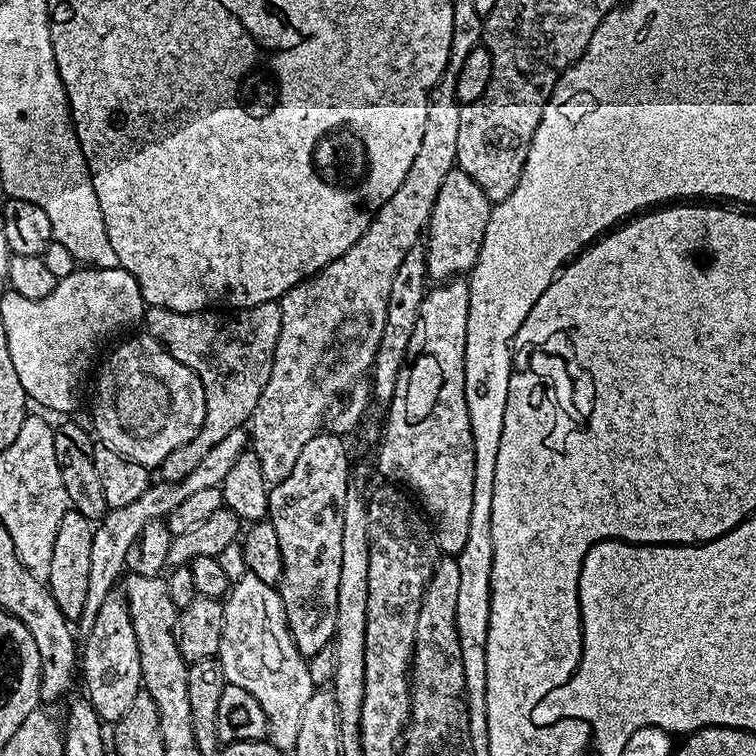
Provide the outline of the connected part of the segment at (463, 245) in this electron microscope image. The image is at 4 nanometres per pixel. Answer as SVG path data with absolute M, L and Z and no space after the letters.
M458 167L446 174L442 190L438 190L438 198L434 198L434 210L430 210L426 229L428 245L423 245L422 248L428 275L433 281L443 282L471 273L482 250L482 241L493 207L493 201L486 198L482 188L478 186L478 182L474 182L474 178L470 178L470 174Z

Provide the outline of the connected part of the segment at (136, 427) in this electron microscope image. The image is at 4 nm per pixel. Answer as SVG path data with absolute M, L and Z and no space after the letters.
M141 334L122 341L101 362L96 372L96 389L92 392L92 424L100 435L99 443L138 462L143 468L159 469L170 450L178 450L191 442L194 434L198 434L205 414L206 398L202 382L150 335Z

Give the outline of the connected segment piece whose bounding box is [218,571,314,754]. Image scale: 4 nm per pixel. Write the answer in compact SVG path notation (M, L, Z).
M249 571L231 585L223 605L218 659L224 679L234 686L242 686L242 690L258 698L258 706L262 706L268 719L267 743L285 754L295 753L302 710L306 710L306 702L310 702L314 686L310 682L308 660L298 650L288 629L279 591L273 585L254 578Z

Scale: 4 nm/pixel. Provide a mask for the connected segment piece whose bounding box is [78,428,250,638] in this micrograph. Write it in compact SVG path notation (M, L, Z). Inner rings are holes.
M244 428L230 430L230 434L226 434L226 438L222 438L222 442L214 446L214 450L209 450L202 458L202 462L198 462L198 466L190 470L190 474L186 474L186 478L180 483L149 483L146 494L142 494L137 501L129 502L126 506L108 509L107 514L95 525L90 542L90 590L86 590L86 607L82 609L78 621L78 632L81 637L87 638L90 630L94 630L94 618L98 618L98 610L102 610L102 602L106 602L106 598L113 595L115 588L112 587L119 582L120 575L125 575L126 553L129 552L130 545L134 543L134 538L142 534L142 526L146 526L146 522L164 520L174 510L174 506L186 502L190 494L219 488L226 474L229 473L230 466L238 462L238 458L246 451L249 444L250 436Z

